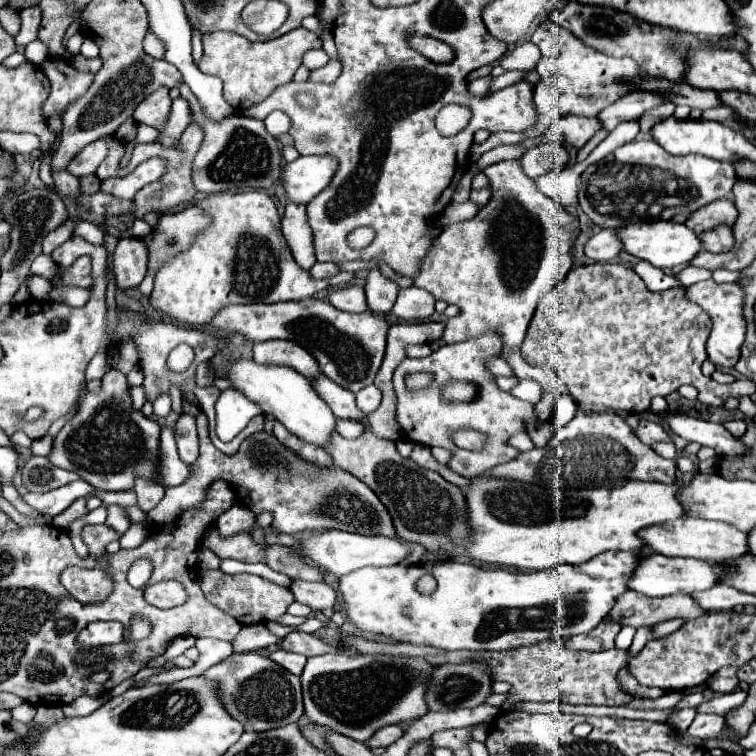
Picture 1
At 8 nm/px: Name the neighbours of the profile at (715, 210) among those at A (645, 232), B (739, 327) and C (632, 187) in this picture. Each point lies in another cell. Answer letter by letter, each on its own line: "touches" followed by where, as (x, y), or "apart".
A: touches (692, 229)
B: apart
C: touches (708, 204)

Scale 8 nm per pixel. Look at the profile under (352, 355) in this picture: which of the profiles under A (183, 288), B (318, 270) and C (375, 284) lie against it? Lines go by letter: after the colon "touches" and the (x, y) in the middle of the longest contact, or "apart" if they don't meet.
A: touches (258, 302)
B: apart
C: touches (374, 312)

